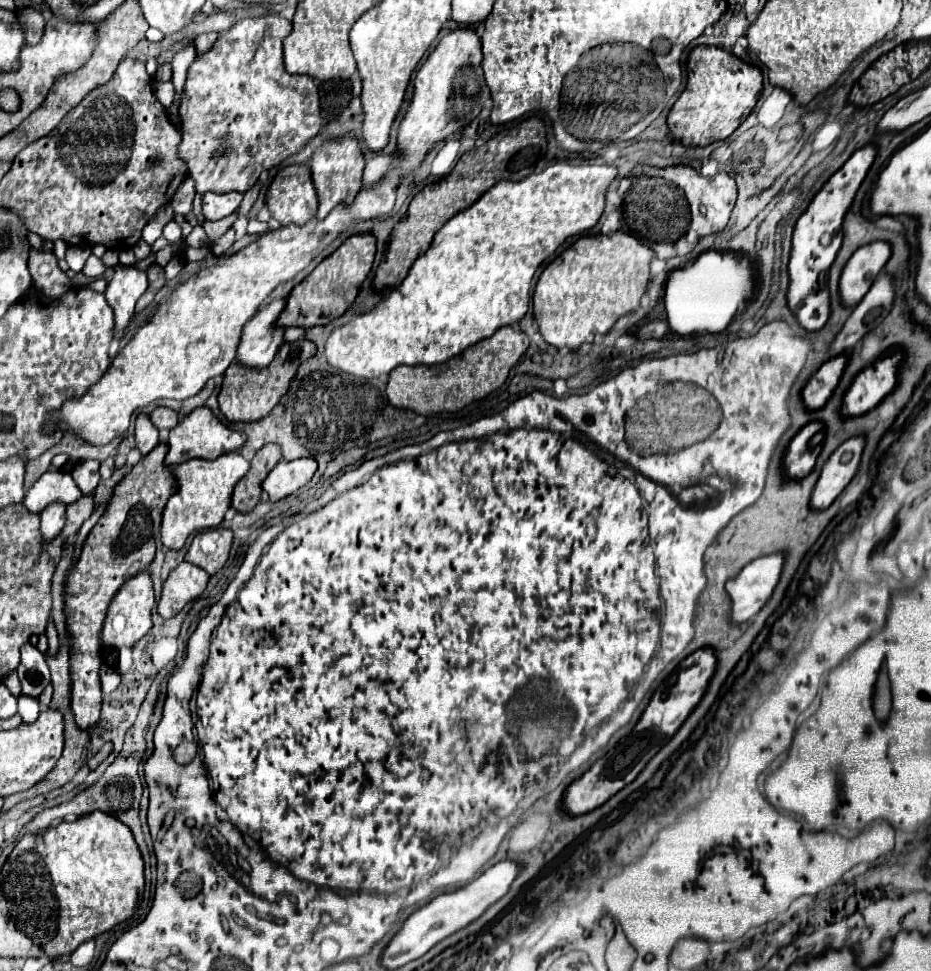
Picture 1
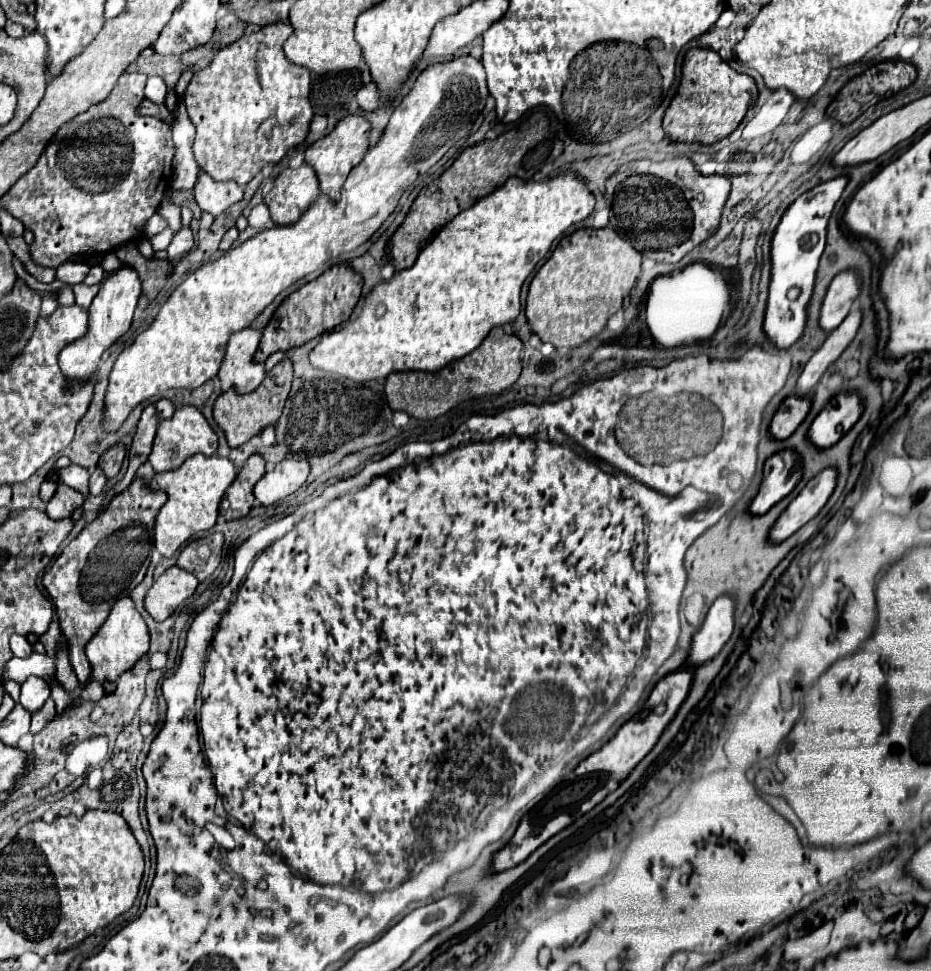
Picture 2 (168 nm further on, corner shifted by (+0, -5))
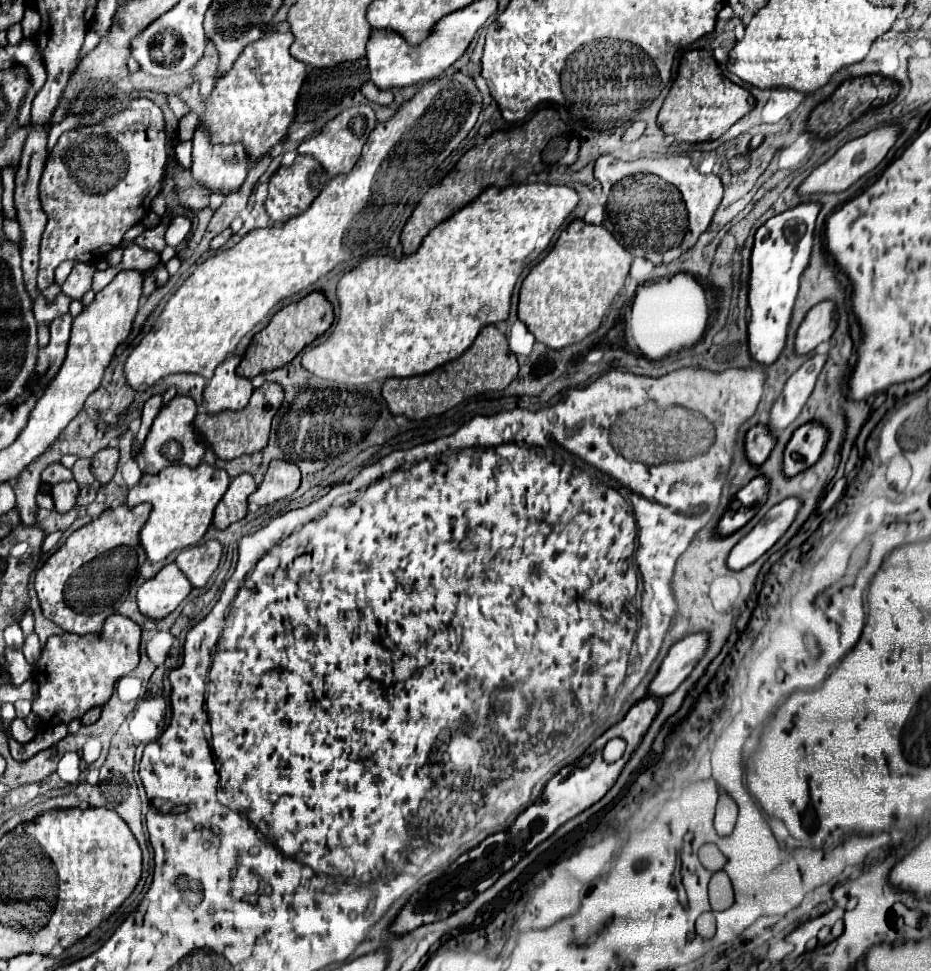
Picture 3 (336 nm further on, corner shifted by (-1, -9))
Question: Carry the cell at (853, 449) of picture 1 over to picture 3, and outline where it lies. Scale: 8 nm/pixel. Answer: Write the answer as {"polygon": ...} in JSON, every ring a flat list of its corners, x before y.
{"polygon":[[784,499,776,503,754,527,748,535,744,535,730,551,726,565,732,571,740,571,752,565,758,557,762,557,790,527,796,513,800,509,800,499]]}

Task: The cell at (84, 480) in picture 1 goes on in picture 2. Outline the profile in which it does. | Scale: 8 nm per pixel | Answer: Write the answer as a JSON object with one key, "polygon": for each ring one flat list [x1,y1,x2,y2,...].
{"polygon":[[71,463,69,467,59,471,59,477,61,477,61,483,79,491,83,497,89,495,89,471,85,467,77,467]]}

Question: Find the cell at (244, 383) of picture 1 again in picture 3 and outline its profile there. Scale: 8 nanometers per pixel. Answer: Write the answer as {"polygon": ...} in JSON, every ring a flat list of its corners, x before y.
{"polygon":[[264,383,262,387,258,387,252,393,250,403,240,411,234,411,234,413,232,411,222,411,218,415,198,413,196,419,194,419,194,431,198,431,200,439,206,441,206,445,222,461,232,461,236,457,262,451,268,445,270,421,276,415,278,407,282,405,282,399,284,399,284,391,278,383]]}

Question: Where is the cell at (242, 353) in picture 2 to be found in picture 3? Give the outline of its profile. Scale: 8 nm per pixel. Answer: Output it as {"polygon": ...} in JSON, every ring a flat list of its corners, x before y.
{"polygon":[[230,355,226,363,216,367,216,373,206,385,202,399,208,415,216,415,220,411,238,411,248,405,254,387,250,379,242,379,236,373,240,359,240,355]]}

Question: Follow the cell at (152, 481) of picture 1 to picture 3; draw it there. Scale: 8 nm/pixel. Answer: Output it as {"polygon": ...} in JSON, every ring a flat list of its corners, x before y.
{"polygon":[[148,503,132,509,120,505,74,531,36,571,34,589,44,617,68,633,98,633,104,619,126,599,128,589,138,575,138,567,146,561,144,551,138,547,138,531,148,515]]}

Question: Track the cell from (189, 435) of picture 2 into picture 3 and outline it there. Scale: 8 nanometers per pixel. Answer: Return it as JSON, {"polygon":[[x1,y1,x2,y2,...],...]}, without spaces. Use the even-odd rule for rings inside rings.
{"polygon":[[176,395,170,403,164,403,148,431,148,437,144,439,140,453,136,455,138,467,150,475,158,475,164,467,168,467,172,463,176,463,176,465,184,463,188,467,196,467,206,451,206,445,200,443,200,437,196,435,196,431,192,427,194,417,196,417,196,403,192,397],[182,443,184,443,184,451,182,451]]}

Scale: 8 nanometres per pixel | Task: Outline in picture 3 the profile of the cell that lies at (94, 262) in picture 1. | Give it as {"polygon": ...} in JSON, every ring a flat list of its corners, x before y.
{"polygon":[[76,263,72,273,68,275,66,283,62,285,62,293,68,295,70,299,82,299,82,295,90,289,92,285,92,277,94,277,96,267,88,265,88,263]]}

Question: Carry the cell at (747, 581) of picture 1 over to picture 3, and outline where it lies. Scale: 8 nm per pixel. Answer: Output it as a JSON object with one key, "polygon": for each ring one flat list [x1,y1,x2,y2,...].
{"polygon":[[694,633,678,643,674,643,668,655,662,659,658,673,648,685,648,695,656,699,664,699,678,689,678,685,690,675,698,659,706,653,708,635]]}

